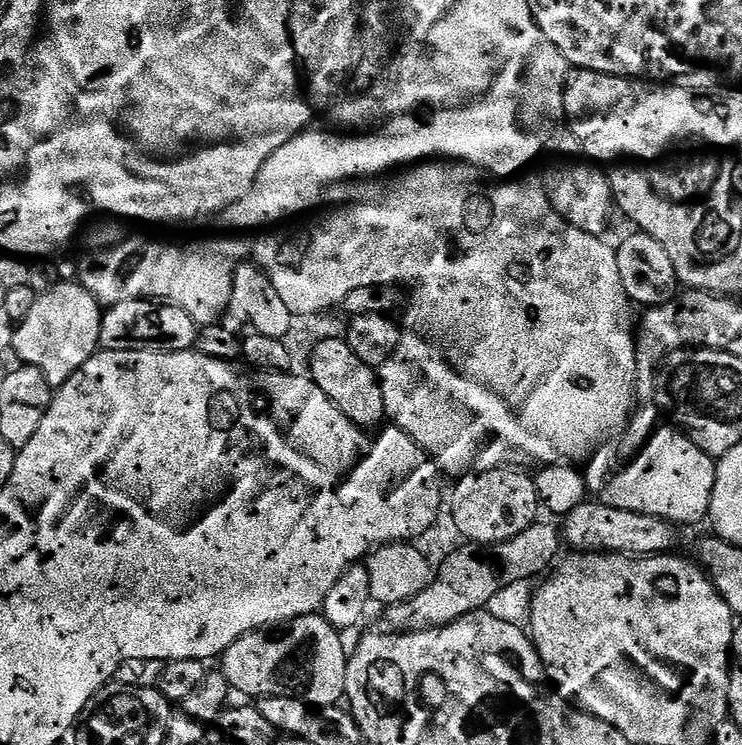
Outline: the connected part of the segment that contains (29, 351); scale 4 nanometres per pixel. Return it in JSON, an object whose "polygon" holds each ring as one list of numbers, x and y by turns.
{"polygon":[[61,282,36,297,30,314,15,325,11,351,21,365,42,370,53,389,62,387,100,348,102,305,79,282]]}

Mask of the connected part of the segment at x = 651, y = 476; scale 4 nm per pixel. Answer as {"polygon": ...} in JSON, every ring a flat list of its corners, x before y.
{"polygon":[[666,424,653,432,633,460,618,474,612,475,599,489,598,502,612,509,650,514,668,523,696,524,707,519,716,481,715,459,702,450,681,430]]}

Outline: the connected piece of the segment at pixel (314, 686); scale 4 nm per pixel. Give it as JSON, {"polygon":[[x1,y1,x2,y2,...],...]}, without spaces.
{"polygon":[[322,614,298,616,238,638,238,642,231,644,224,652,222,671,228,679,229,689,233,693,241,692,244,695,241,697,293,696,311,704,313,708,331,708,345,699,349,653,346,648,344,652,344,644,340,638,341,633]]}

